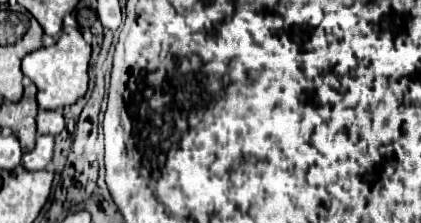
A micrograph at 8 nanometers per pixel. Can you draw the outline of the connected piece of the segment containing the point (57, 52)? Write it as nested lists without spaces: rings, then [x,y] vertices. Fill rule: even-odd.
[[[64,28],[58,42],[50,48],[40,48],[30,52],[22,60],[22,72],[28,76],[38,88],[38,106],[44,110],[64,108],[66,104],[74,104],[88,90],[88,62],[90,62],[90,44],[84,42],[80,30]]]

